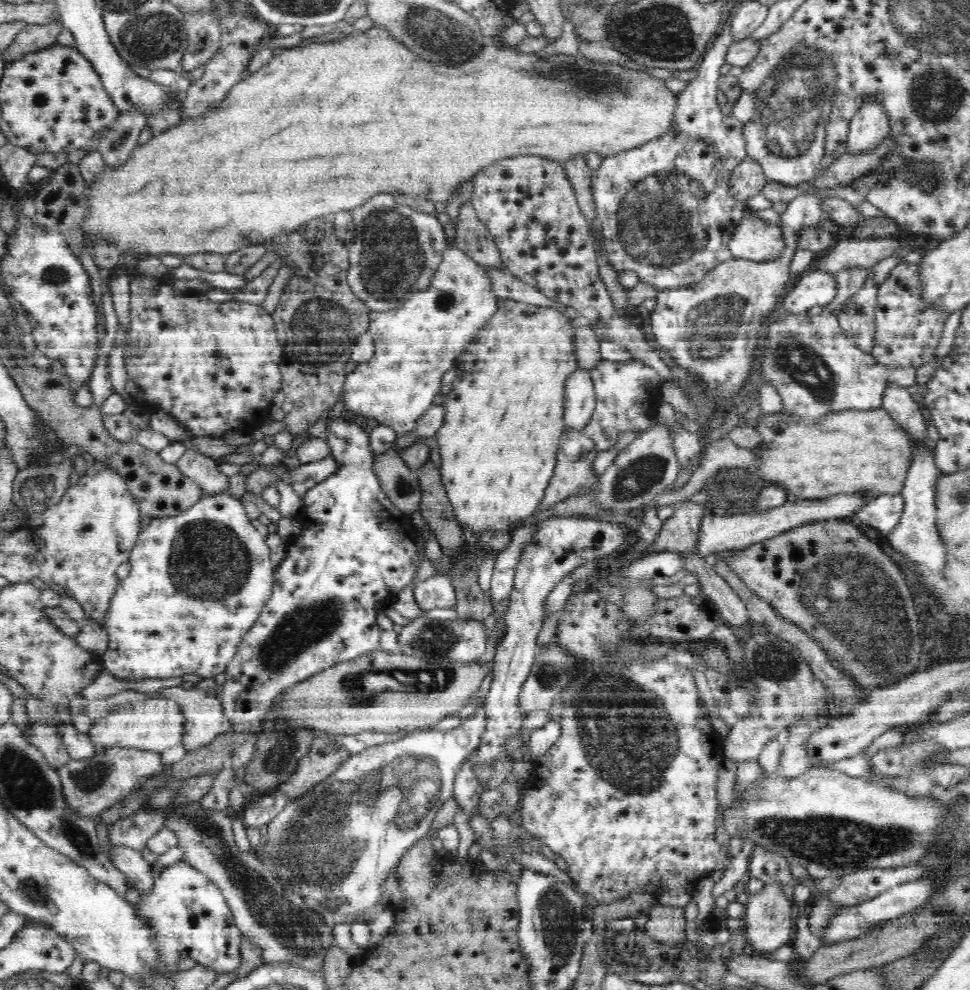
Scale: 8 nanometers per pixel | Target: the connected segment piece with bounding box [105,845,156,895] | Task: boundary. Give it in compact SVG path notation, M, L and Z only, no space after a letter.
M116 845L105 848L105 851L109 848L111 863L128 877L128 883L132 888L135 888L140 895L151 893L156 876L153 874L153 865L142 857L142 853L128 847L116 847Z

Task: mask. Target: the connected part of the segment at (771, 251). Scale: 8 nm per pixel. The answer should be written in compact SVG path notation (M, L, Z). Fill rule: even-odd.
M749 210L730 238L729 245L733 258L744 261L776 261L785 253L785 238L780 225L768 224Z

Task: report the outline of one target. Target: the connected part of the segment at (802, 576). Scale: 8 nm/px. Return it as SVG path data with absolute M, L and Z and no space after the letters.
M829 519L801 525L799 528L782 532L782 534L778 534L774 538L766 538L762 542L750 544L748 548L741 551L728 553L725 555L725 561L730 570L746 584L746 587L751 592L754 592L760 599L765 600L781 617L792 621L794 625L799 626L802 631L808 633L812 639L818 642L827 652L830 660L839 662L842 672L850 676L854 683L866 691L874 688L888 688L916 672L916 668L920 664L920 622L918 622L918 616L916 616L916 610L914 610L912 594L908 590L908 586L906 586L907 581L904 580L900 568L886 556L886 552L882 552L882 547L875 543L874 539L868 537L854 524L845 522L843 519Z

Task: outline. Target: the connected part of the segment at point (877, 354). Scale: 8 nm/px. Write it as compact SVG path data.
M901 262L879 286L874 346L870 353L878 365L891 369L917 369L923 365L929 368L946 319L942 318L942 313L938 314L938 309L922 310L922 301L918 301L918 264Z

